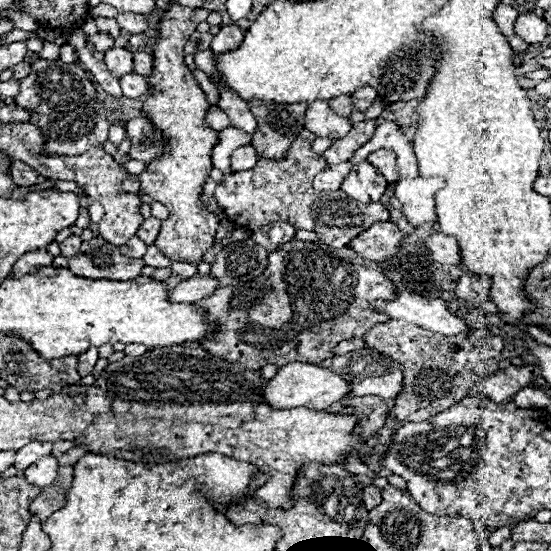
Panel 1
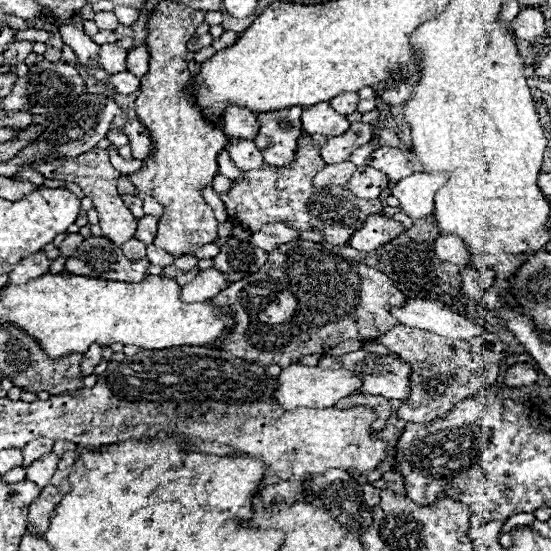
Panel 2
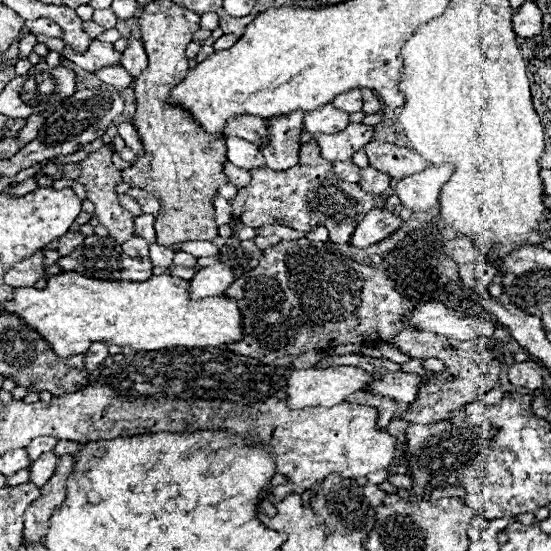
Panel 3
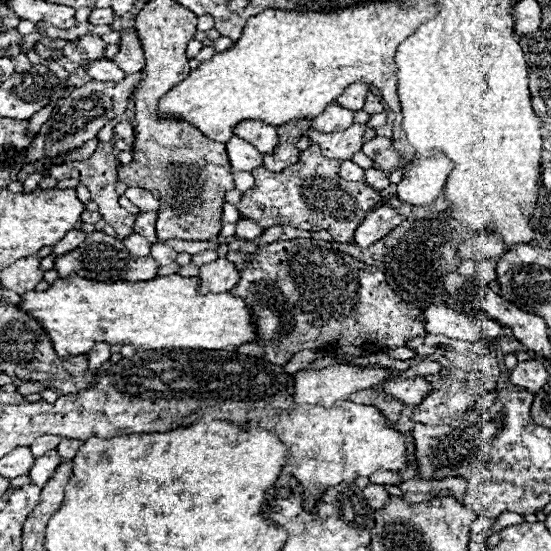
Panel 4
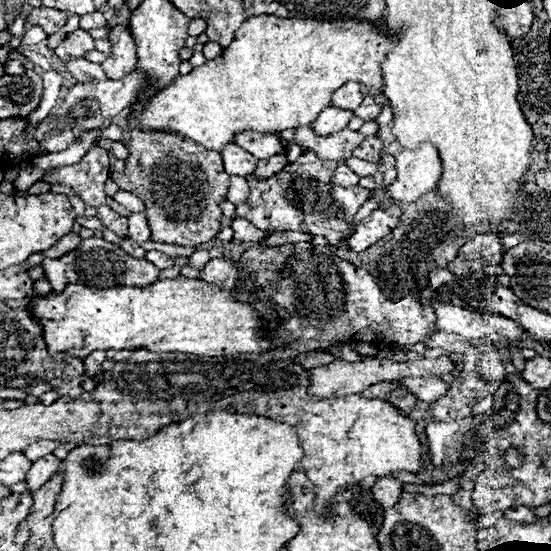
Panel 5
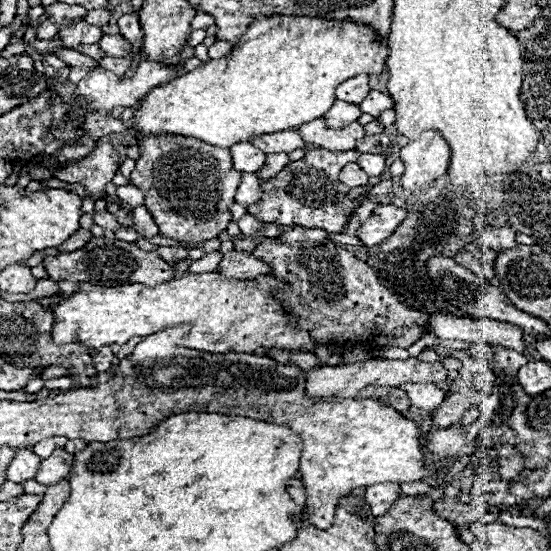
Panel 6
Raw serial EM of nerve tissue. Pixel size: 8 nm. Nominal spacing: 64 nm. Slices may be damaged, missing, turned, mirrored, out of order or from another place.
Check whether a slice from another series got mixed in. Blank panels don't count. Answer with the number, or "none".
none

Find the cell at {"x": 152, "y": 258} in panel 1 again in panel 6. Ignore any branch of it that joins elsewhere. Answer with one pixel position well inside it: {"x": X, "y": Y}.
{"x": 167, "y": 253}

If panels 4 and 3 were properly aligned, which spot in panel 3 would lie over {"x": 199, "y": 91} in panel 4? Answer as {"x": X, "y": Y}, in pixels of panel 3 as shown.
{"x": 199, "y": 91}

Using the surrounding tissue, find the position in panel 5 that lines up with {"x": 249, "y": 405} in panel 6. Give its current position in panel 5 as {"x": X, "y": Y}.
{"x": 256, "y": 401}

